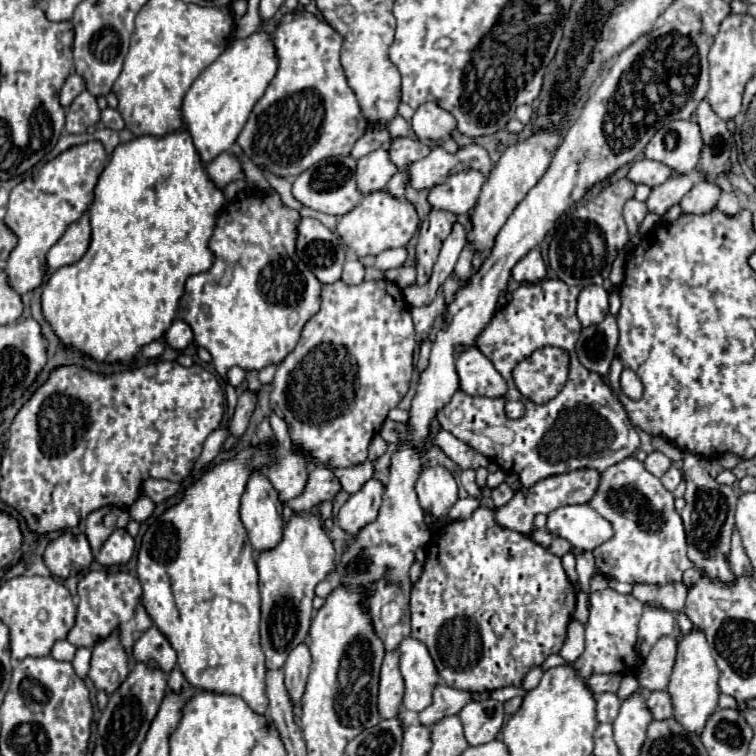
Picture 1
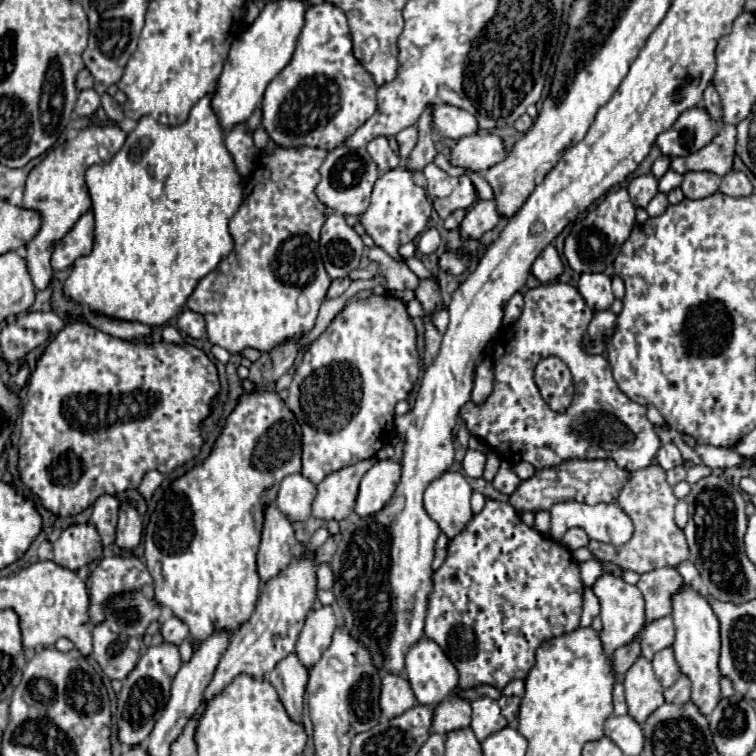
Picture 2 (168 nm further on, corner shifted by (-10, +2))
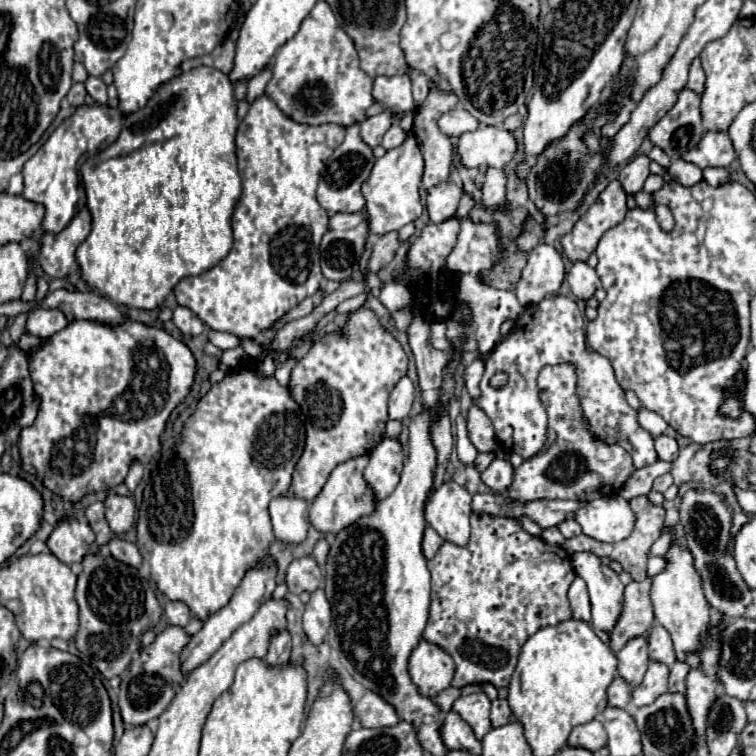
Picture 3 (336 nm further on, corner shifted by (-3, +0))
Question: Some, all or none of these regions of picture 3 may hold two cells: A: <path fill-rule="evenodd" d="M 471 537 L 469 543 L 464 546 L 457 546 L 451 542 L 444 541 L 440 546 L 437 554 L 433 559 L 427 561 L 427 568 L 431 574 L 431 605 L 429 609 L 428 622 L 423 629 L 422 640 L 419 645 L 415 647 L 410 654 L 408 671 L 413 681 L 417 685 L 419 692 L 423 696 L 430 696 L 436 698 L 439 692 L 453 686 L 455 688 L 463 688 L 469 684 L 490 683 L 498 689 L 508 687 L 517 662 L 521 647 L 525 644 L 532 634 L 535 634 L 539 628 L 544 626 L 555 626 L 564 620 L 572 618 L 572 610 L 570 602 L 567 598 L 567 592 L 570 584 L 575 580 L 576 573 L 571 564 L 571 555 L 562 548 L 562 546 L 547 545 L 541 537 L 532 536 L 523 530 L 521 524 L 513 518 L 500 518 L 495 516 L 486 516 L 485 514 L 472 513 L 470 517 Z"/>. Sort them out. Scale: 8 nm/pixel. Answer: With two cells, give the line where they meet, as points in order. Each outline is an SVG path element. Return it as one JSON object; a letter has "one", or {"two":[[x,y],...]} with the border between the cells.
{"A":{"two":[[422,639],[424,638],[431,643],[436,643],[452,659],[455,666],[450,684]]}}

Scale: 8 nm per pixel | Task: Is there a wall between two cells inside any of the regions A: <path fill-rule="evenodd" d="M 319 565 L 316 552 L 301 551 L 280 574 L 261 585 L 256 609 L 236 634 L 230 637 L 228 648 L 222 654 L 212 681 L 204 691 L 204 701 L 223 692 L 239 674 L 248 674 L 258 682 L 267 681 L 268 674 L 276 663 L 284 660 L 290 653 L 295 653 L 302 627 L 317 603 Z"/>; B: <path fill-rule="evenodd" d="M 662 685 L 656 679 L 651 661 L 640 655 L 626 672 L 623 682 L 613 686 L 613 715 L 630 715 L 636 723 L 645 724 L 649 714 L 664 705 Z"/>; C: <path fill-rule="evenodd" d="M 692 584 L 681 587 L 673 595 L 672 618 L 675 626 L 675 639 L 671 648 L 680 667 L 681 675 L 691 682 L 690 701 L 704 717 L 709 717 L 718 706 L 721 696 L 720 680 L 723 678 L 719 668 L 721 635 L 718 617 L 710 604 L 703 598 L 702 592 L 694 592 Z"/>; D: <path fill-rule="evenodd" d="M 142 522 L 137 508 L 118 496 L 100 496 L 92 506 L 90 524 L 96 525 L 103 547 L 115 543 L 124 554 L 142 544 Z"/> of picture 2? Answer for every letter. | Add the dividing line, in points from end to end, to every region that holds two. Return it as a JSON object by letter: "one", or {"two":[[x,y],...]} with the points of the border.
{"A":"one","B":{"two":[[623,682],[624,698],[627,714]]},"C":"one","D":{"two":[[125,501],[118,510],[114,532],[115,542]]}}

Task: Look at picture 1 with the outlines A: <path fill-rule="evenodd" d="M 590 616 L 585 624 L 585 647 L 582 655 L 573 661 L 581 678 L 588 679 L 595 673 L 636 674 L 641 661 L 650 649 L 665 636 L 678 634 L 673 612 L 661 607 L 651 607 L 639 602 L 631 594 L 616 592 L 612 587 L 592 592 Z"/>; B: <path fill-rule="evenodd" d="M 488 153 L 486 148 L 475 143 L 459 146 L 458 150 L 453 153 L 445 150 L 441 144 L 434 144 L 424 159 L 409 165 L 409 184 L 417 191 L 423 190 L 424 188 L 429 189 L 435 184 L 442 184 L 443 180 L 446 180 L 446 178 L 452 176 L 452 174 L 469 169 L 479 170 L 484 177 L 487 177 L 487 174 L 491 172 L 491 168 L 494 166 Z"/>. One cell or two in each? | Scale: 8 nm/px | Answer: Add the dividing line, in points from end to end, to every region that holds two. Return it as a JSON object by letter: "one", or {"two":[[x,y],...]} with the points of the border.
{"A":{"two":[[645,605],[638,621],[634,645],[634,649],[641,660]]},"B":"one"}

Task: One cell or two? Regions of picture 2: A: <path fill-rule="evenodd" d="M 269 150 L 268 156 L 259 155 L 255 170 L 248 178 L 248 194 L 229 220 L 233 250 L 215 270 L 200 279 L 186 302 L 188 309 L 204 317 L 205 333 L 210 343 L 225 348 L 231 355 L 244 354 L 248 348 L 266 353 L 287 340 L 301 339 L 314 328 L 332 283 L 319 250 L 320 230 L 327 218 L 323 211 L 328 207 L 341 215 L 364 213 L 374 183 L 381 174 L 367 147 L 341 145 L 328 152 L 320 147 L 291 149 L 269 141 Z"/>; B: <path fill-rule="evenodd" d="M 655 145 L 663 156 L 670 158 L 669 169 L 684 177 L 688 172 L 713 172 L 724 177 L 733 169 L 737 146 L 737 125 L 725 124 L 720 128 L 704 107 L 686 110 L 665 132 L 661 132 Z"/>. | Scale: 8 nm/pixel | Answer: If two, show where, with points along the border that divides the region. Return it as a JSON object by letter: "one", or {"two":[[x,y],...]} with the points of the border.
{"A":{"two":[[328,152],[318,169],[320,177],[313,190],[317,199],[324,207]]},"B":{"two":[[720,128],[714,137],[700,149],[688,155],[670,158]]}}

